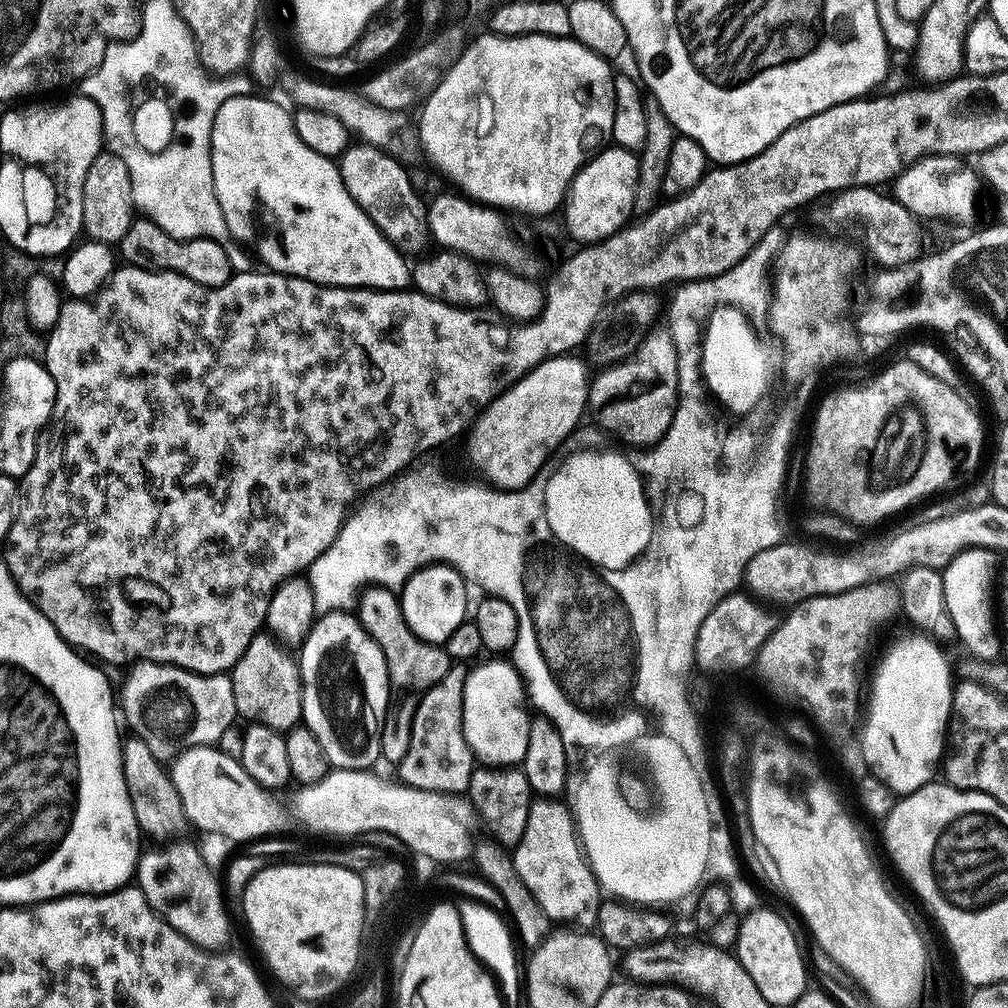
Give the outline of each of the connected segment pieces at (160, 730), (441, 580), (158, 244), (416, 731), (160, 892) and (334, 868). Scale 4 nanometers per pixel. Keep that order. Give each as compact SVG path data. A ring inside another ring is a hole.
M149 660L131 665L127 672L124 689L118 692L119 703L124 703L123 719L128 719L131 735L146 742L150 754L162 762L175 760L183 748L215 745L237 719L231 675L203 676L201 672L187 672Z
M430 564L426 568L418 569L398 592L406 626L410 626L410 630L418 634L418 638L443 646L446 638L450 638L450 633L458 630L458 626L462 626L462 622L469 615L467 587L469 585L464 577L451 564Z
M133 219L130 230L120 239L119 255L125 256L134 268L148 268L151 272L177 272L202 286L217 288L234 274L230 258L220 240L175 240L165 225L151 219Z
M453 663L446 678L419 697L420 705L412 716L408 749L400 760L399 779L408 787L445 794L467 793L474 767L474 757L464 737L462 722L462 698L468 673L469 669L463 663Z
M179 840L169 843L167 846L156 846L153 852L145 851L136 863L135 883L140 892L146 898L146 902L164 917L167 924L178 934L182 934L190 942L194 942L197 948L206 952L219 953L228 944L232 936L232 928L228 925L228 912L224 909L226 901L225 889L222 887L221 877L212 873L210 865L204 861L201 852L187 840Z
M287 862L287 864L276 864L267 866L258 874L254 874L250 878L250 882L245 886L242 895L244 902L244 920L248 923L248 928L252 931L252 936L256 939L256 944L260 947L260 952L264 955L266 963L272 967L272 972L293 992L296 996L301 996L304 1000L315 1000L316 1002L327 1001L328 998L324 992L335 988L336 983L342 978L342 974L348 973L348 968L354 962L361 963L360 955L360 939L365 939L364 932L364 896L363 896L363 878L361 873L351 872L348 869L339 868L338 865L330 864L295 864Z

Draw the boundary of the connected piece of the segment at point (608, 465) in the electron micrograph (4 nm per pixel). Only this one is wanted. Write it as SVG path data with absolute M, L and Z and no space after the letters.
M620 452L574 453L569 460L557 466L556 473L544 488L546 527L554 530L565 549L576 552L594 565L601 568L626 566L628 556L632 556L632 552L640 552L640 548L644 548L644 540L648 540L648 508L644 508L648 495L640 496L640 484L636 484L639 477L635 463Z

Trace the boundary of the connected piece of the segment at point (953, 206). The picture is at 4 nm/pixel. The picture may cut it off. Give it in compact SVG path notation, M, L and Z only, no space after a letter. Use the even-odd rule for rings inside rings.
M924 156L914 162L894 181L894 198L917 218L928 220L953 220L968 224L976 216L976 199L980 196L982 180L975 171L960 168L959 156Z

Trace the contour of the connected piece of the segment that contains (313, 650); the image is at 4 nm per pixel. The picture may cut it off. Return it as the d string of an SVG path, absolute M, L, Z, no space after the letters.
M351 611L326 612L313 623L310 634L298 652L300 685L304 688L302 706L303 727L318 738L333 769L354 768L368 770L380 756L380 735L384 732L384 715L388 712L388 671L386 658L374 638L360 624Z

